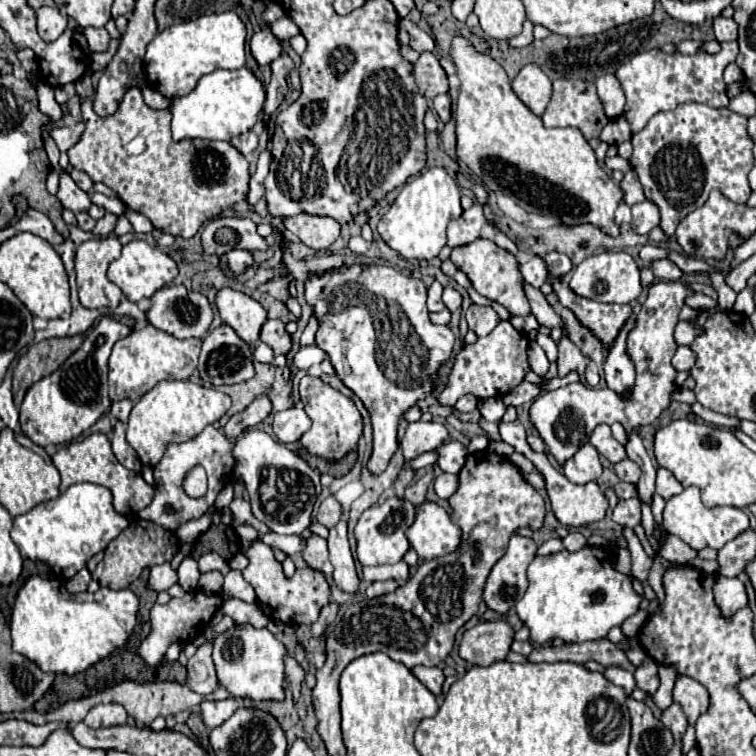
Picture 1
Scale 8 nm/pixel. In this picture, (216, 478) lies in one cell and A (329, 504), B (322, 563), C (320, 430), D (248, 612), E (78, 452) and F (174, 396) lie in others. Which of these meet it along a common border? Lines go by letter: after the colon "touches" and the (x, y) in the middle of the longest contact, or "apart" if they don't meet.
A: apart
B: apart
C: apart
D: apart
E: touches (149, 503)
F: touches (180, 442)

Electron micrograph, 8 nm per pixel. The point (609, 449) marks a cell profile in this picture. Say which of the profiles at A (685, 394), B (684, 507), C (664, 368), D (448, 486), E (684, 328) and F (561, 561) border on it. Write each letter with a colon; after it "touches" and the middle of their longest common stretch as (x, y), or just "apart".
A: apart
B: apart
C: touches (595, 428)
D: apart
E: apart
F: apart

